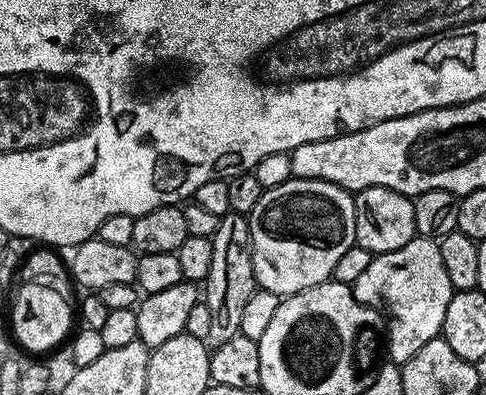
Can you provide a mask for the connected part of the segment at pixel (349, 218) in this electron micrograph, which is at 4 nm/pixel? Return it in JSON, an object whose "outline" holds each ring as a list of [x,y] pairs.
{"outline":[[[292,179],[283,186],[262,191],[255,210],[247,213],[253,243],[253,278],[257,288],[271,290],[279,297],[294,296],[332,277],[339,258],[355,247],[355,202],[344,188],[322,180]]]}

